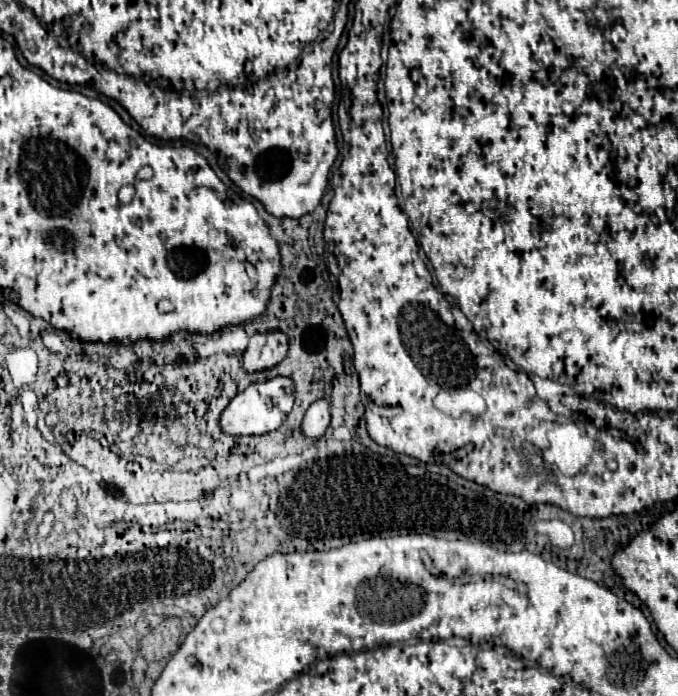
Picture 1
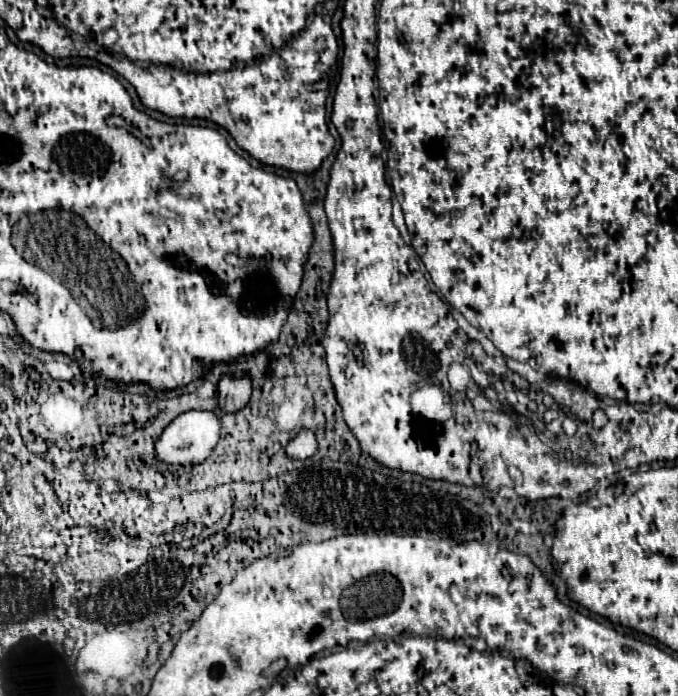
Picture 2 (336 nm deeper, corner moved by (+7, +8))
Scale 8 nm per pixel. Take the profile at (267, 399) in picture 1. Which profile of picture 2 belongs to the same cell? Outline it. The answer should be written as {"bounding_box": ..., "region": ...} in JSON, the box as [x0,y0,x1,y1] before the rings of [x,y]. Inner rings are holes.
{"bounding_box":[155,410,221,464],"region":[[[189,410],[181,416],[177,416],[161,434],[161,438],[155,444],[157,458],[169,464],[197,464],[203,462],[221,436],[221,412],[209,412],[209,410]]]}

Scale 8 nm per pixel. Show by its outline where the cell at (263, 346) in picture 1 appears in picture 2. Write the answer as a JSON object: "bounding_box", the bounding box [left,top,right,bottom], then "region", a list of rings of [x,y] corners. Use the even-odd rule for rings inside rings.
{"bounding_box":[217,374,251,412],"region":[[[249,374],[225,376],[221,378],[217,392],[219,392],[219,408],[223,412],[237,412],[251,398],[251,376]]]}

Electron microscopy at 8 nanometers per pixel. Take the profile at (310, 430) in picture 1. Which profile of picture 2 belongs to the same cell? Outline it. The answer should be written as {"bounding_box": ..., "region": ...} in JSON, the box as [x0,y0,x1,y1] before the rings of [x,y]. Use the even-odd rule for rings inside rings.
{"bounding_box":[287,428,317,460],"region":[[[303,428],[289,444],[287,444],[287,456],[305,460],[317,452],[317,440],[315,434],[309,428]]]}

